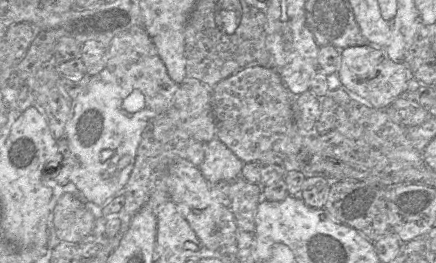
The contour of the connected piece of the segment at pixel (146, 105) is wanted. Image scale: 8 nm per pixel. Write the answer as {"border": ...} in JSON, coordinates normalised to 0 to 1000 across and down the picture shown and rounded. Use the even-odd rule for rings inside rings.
{"border":[[[323,95],[307,99],[255,152],[243,259],[275,327],[278,411],[287,430],[314,426],[307,445],[344,464],[397,395],[413,319],[388,293],[349,152]]]}

